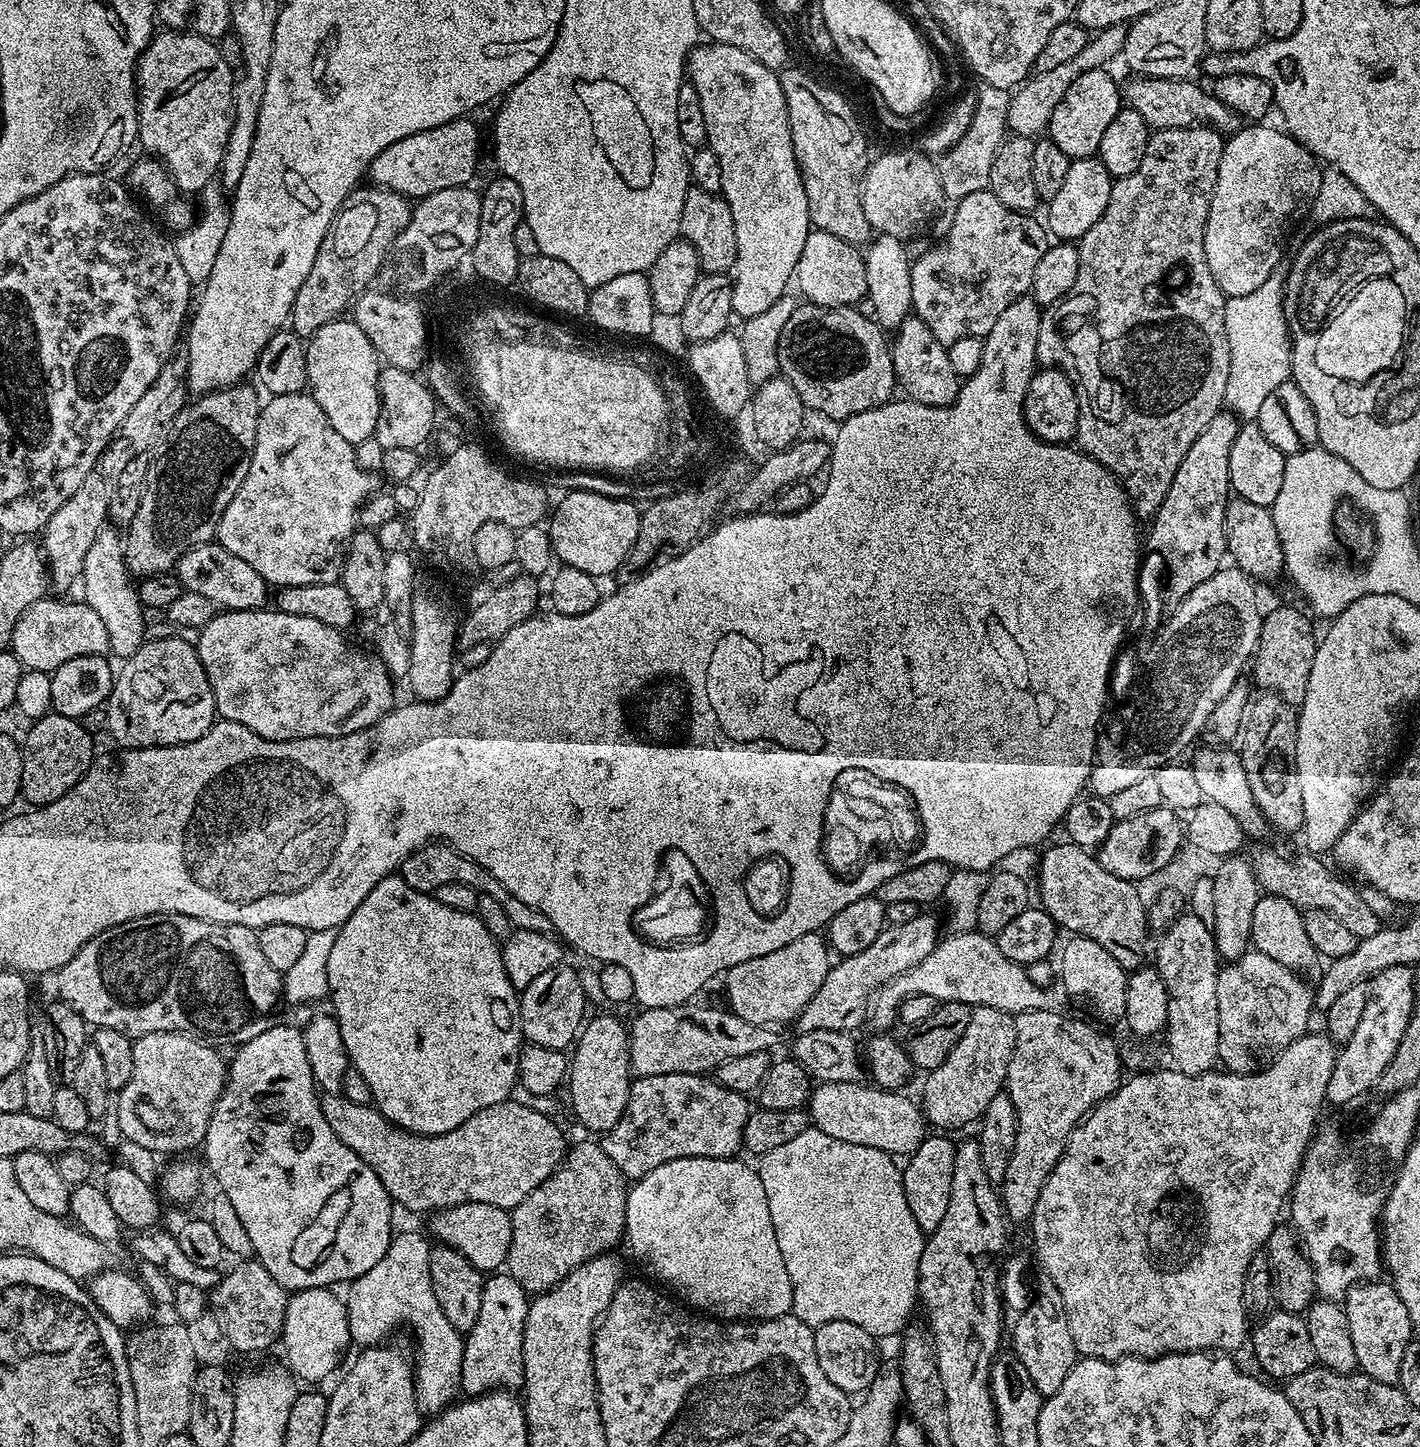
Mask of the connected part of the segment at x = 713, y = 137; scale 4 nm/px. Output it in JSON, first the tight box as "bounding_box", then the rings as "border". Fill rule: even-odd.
{"bounding_box":[687,42,810,321],"border":[[[701,42],[688,53],[687,79],[698,90],[702,114],[706,118],[707,147],[714,150],[722,166],[722,186],[719,195],[734,214],[734,234],[738,238],[738,254],[732,282],[732,311],[741,321],[763,314],[778,298],[782,298],[793,283],[798,258],[810,231],[806,190],[802,186],[800,167],[794,158],[794,142],[790,138],[790,122],[786,114],[786,98],[782,94],[780,77],[762,62],[750,58],[738,46]]]}

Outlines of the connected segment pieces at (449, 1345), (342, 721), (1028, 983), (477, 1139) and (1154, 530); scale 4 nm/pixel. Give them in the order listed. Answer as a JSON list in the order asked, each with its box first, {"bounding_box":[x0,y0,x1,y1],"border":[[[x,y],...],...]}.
[{"bounding_box":[346,1231,464,1418],"border":[[[423,1231],[410,1234],[393,1235],[386,1254],[366,1274],[347,1285],[346,1303],[349,1318],[351,1343],[359,1346],[376,1346],[384,1340],[399,1324],[409,1324],[416,1335],[416,1356],[414,1355],[414,1375],[416,1378],[416,1401],[420,1415],[431,1418],[443,1412],[449,1404],[461,1395],[460,1375],[462,1374],[462,1354],[464,1353],[464,1336],[442,1314],[438,1298],[434,1298],[434,1286],[430,1286],[430,1254],[433,1245]]]},{"bounding_box":[195,610,394,740],"border":[[[257,610],[254,612],[221,611],[206,627],[199,629],[200,640],[195,641],[196,652],[200,655],[202,666],[206,670],[206,678],[214,690],[214,702],[219,719],[238,722],[246,726],[246,730],[254,730],[267,740],[301,740],[302,738],[322,738],[323,736],[345,736],[358,730],[366,730],[381,720],[387,712],[392,711],[392,684],[394,677],[388,672],[379,656],[371,651],[363,652],[355,648],[347,640],[345,633],[338,628],[331,628],[322,622],[314,622],[314,618],[298,618],[298,614],[286,614],[275,610]]]},{"bounding_box":[870,930,1070,1024],"border":[[[975,930],[955,932],[945,935],[940,943],[918,962],[906,974],[894,978],[889,984],[884,984],[877,990],[870,1005],[870,1016],[880,1024],[896,1024],[902,1002],[914,994],[930,994],[937,1000],[953,1000],[966,1002],[982,1008],[993,1008],[1019,1014],[1046,1010],[1048,1012],[1064,1012],[1070,999],[1060,986],[1039,988],[1030,980],[1027,967],[1018,962],[1010,962],[1002,950],[998,950],[995,939],[983,936]]]},{"bounding_box":[320,1092,566,1214],"border":[[[340,1092],[323,1093],[320,1109],[330,1130],[374,1170],[393,1201],[421,1214],[459,1204],[514,1209],[554,1174],[566,1151],[564,1132],[553,1117],[510,1098],[470,1114],[462,1126],[437,1136],[407,1132],[391,1124],[379,1108],[350,1102]]]},{"bounding_box":[1146,410,1241,610],"border":[[[1222,410],[1210,418],[1210,426],[1198,434],[1194,446],[1186,450],[1186,458],[1182,458],[1182,466],[1178,466],[1178,474],[1174,474],[1174,482],[1170,482],[1170,490],[1166,490],[1166,498],[1162,498],[1162,506],[1151,517],[1149,528],[1146,528],[1146,548],[1153,552],[1164,563],[1164,572],[1168,577],[1164,580],[1165,609],[1171,610],[1182,603],[1186,594],[1194,590],[1194,586],[1202,586],[1206,578],[1210,578],[1225,563],[1227,553],[1226,532],[1223,519],[1230,501],[1230,449],[1234,447],[1234,438],[1238,438],[1241,421],[1235,412]]]}]

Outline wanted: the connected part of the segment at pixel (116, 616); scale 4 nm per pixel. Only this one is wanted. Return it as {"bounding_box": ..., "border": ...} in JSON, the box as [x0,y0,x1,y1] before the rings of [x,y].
{"bounding_box":[82,527,146,660],"border":[[[105,527],[86,550],[82,573],[82,600],[90,606],[90,610],[94,610],[94,614],[98,614],[98,618],[102,618],[111,655],[125,660],[132,657],[146,639],[146,609],[140,603],[137,585],[128,571],[128,565],[124,563],[124,540],[116,537],[116,533],[118,532],[115,527]]]}

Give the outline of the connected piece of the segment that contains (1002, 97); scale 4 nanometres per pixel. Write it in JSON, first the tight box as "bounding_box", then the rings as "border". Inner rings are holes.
{"bounding_box":[936,82,1011,202],"border":[[[982,82],[977,85],[976,94],[976,110],[974,110],[974,118],[972,118],[970,127],[955,146],[941,155],[936,162],[944,197],[954,202],[968,194],[982,192],[988,188],[994,155],[1008,134],[1011,91]]]}

